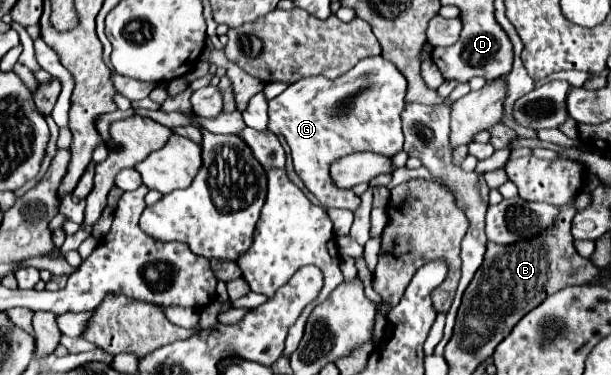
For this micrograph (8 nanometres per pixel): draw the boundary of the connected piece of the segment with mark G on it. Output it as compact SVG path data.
M377 55L361 59L351 71L347 71L337 79L325 79L325 77L301 79L269 101L269 131L281 133L285 137L285 141L291 147L291 157L297 175L303 179L307 189L321 201L325 209L347 209L353 213L361 203L361 199L353 191L335 189L333 179L329 175L329 165L333 161L357 151L375 151L392 157L403 147L401 111L405 107L405 91L407 91L407 79L399 73L399 69L391 61Z

